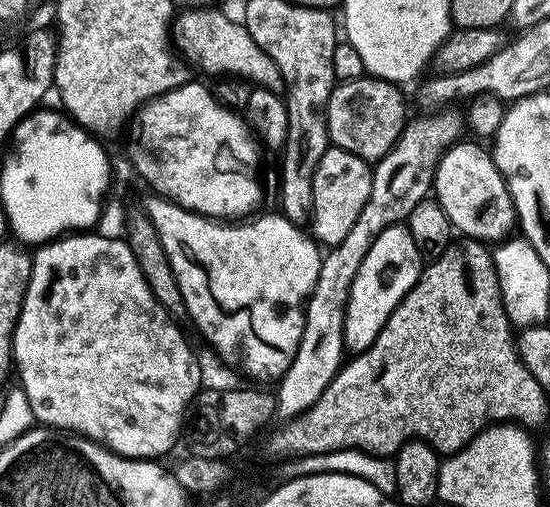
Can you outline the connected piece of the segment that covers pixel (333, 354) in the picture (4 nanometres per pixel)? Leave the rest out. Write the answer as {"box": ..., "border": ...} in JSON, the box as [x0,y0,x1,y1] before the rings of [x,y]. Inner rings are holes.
{"box":[275,111,463,422],"border":[[[457,111],[423,115],[419,121],[410,120],[406,124],[391,151],[387,151],[387,155],[373,165],[371,195],[367,195],[367,204],[363,206],[359,219],[355,219],[355,227],[351,227],[341,245],[332,246],[322,256],[319,279],[305,307],[305,326],[299,351],[291,367],[287,367],[275,385],[276,416],[282,417],[282,422],[292,421],[310,409],[340,371],[347,357],[344,327],[351,283],[355,283],[355,275],[359,275],[359,266],[367,256],[367,251],[371,251],[371,243],[375,243],[375,239],[379,239],[387,227],[408,222],[411,211],[415,211],[415,207],[419,207],[419,203],[430,196],[439,159],[463,137],[462,114],[453,112]]]}

